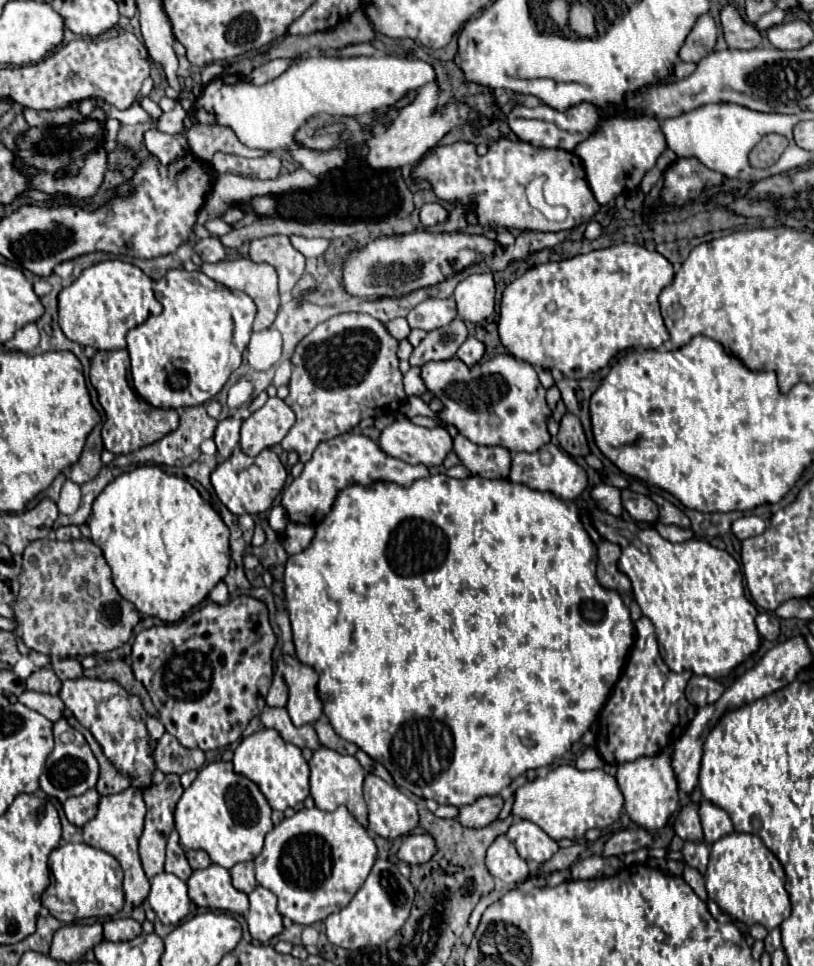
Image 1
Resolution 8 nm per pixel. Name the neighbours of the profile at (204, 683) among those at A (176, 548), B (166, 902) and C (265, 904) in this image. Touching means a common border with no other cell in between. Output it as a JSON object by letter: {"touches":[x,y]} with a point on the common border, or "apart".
{"A":{"touches":[182,617]},"B":"apart","C":"apart"}

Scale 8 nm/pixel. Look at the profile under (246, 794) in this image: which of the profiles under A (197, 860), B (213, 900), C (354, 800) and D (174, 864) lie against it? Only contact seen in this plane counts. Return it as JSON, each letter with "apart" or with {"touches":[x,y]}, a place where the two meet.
{"A":{"touches":[204,850]},"B":{"touches":[221,865]},"C":"apart","D":{"touches":[178,840]}}

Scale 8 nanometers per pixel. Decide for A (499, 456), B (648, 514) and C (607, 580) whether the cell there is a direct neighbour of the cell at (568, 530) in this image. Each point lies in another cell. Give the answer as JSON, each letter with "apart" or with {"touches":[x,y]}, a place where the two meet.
{"A":{"touches":[488,477]},"B":"apart","C":{"touches":[599,580]}}

